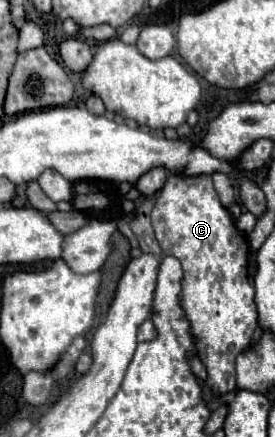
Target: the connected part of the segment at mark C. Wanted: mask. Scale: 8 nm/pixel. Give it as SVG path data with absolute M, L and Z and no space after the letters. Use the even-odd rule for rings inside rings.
M169 175L165 187L159 191L155 199L155 207L151 211L151 223L163 253L177 257L183 265L181 303L191 323L191 331L199 341L197 349L199 349L199 359L207 367L207 385L221 395L235 391L235 359L243 349L249 347L251 337L257 329L257 311L253 303L255 291L247 279L247 257L249 257L247 237L237 229L235 217L229 213L229 209L221 205L209 175L201 177Z

